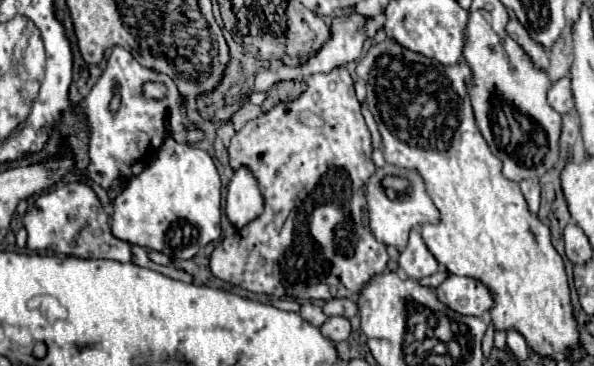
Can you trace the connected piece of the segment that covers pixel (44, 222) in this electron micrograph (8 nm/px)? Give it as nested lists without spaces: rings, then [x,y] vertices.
[[[82,182],[66,184],[62,188],[50,190],[48,194],[40,194],[32,210],[24,214],[22,224],[28,234],[26,246],[30,250],[52,250],[66,256],[78,256],[78,258],[110,258],[118,262],[138,262],[138,266],[156,270],[164,276],[170,276],[182,282],[192,282],[192,276],[188,272],[174,266],[154,264],[142,246],[116,238],[110,232],[108,214],[102,210],[102,204],[96,192],[88,184],[82,184]]]

